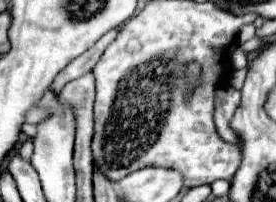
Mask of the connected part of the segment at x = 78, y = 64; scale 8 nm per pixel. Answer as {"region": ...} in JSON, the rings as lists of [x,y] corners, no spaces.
{"region":[[[109,30],[105,36],[101,36],[101,40],[97,40],[97,42],[93,44],[93,48],[89,48],[85,54],[81,54],[79,58],[75,58],[65,70],[61,70],[61,72],[57,74],[57,78],[53,80],[53,84],[51,84],[53,94],[59,94],[61,88],[63,88],[67,82],[71,82],[71,80],[75,80],[75,78],[81,78],[83,74],[91,72],[93,66],[97,64],[97,60],[101,58],[103,50],[115,40],[115,36],[117,36],[117,30]]]}

